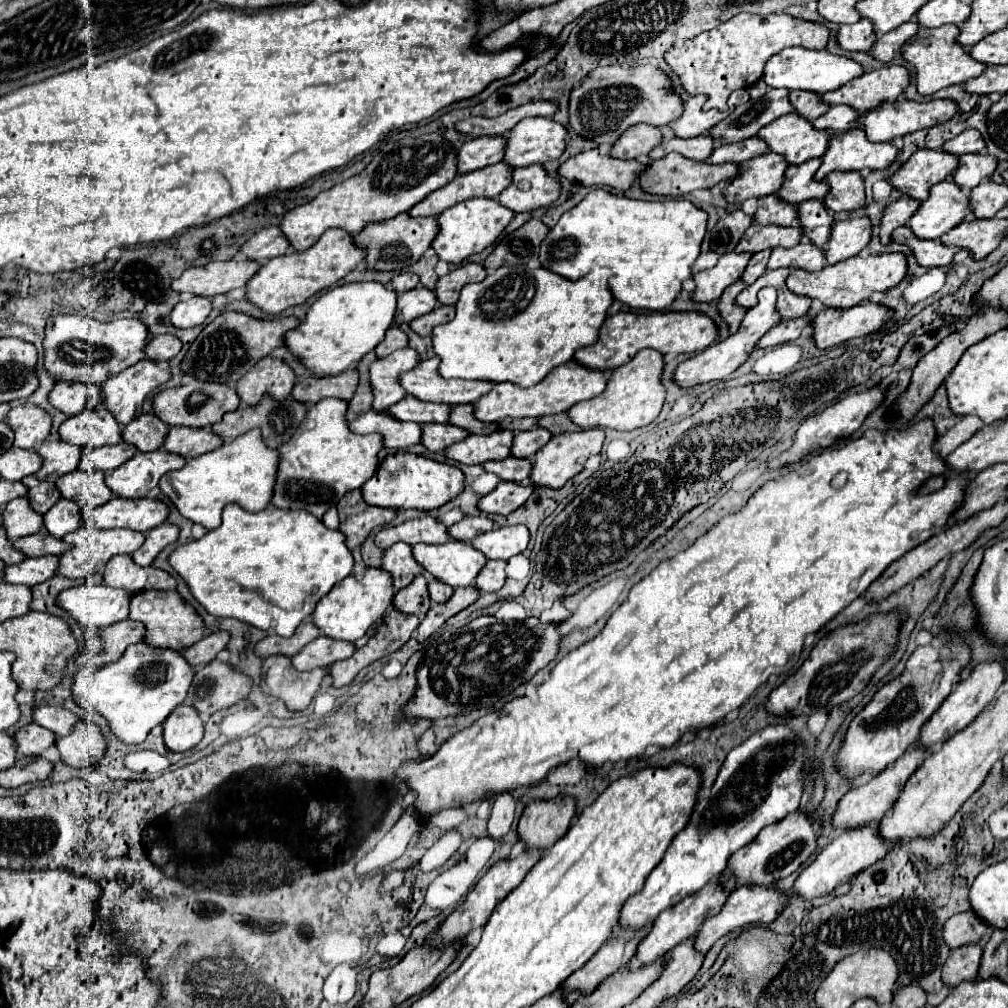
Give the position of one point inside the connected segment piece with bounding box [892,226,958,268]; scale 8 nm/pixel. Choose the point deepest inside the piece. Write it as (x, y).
(928, 253)

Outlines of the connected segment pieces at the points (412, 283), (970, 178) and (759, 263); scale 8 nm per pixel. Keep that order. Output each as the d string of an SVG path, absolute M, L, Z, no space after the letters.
M402 272L402 274L398 274L398 276L392 280L392 290L394 290L396 294L402 294L402 292L408 292L408 290L416 288L418 282L420 282L420 280L418 280L416 274Z
M962 154L958 156L958 168L952 180L960 188L974 188L996 170L996 158L988 154Z
M762 250L758 254L754 254L742 274L742 282L744 284L752 284L756 282L764 272L766 272L766 264L768 264L768 256L770 256L770 250Z

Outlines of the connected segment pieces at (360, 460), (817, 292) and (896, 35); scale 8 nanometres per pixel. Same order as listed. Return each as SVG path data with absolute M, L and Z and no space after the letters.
M326 398L320 400L318 404L310 406L306 412L306 418L298 426L298 432L278 448L280 452L280 462L278 462L278 476L274 484L274 496L272 496L272 506L282 508L282 510L306 510L314 514L318 520L326 514L326 510L334 508L338 500L346 494L352 492L354 488L362 488L366 480L376 472L378 468L378 452L382 450L382 436L378 434L352 434L348 430L348 422L344 420L348 404L344 400L334 400Z
M880 254L880 256L868 256L868 258L848 258L842 260L838 264L826 266L820 272L806 272L806 270L792 270L786 286L790 288L790 292L798 294L798 296L808 296L808 298L818 298L822 304L826 304L828 308L836 308L836 310L848 310L864 300L868 300L868 296L872 292L886 292L892 286L896 286L908 272L908 264L904 254Z
M910 20L886 34L882 34L876 42L874 42L874 48L870 48L870 54L874 60L880 60L880 62L892 62L894 58L900 56L900 46L910 40L916 32L920 30L918 22Z

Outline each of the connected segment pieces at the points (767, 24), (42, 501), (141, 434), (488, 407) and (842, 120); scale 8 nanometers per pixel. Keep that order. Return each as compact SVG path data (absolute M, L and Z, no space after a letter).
M738 14L718 28L702 32L696 38L686 40L682 46L668 50L664 60L674 74L678 74L684 90L690 96L706 94L708 108L726 108L726 100L734 90L748 88L760 80L768 56L778 54L788 46L822 50L828 42L828 36L830 34L824 24L804 22L788 14Z
M26 476L24 480L20 480L24 486L28 486L28 502L30 506L42 514L46 510L50 510L56 502L58 502L58 490L54 486L54 482L40 482L40 480L34 480L34 476Z
M142 414L122 428L122 442L136 446L140 452L152 452L162 446L168 426L154 414Z
M570 360L554 368L554 372L550 372L550 376L546 376L546 380L542 380L542 384L536 384L534 388L520 388L514 384L494 384L494 388L486 396L482 396L482 400L474 402L474 416L480 422L498 422L508 416L510 418L542 418L548 414L566 412L576 402L598 396L604 388L606 388L604 372L588 370Z
M832 106L826 114L822 114L820 118L816 118L812 124L818 130L832 130L832 132L846 132L852 130L854 126L858 126L858 112L854 112L854 108L848 106Z

